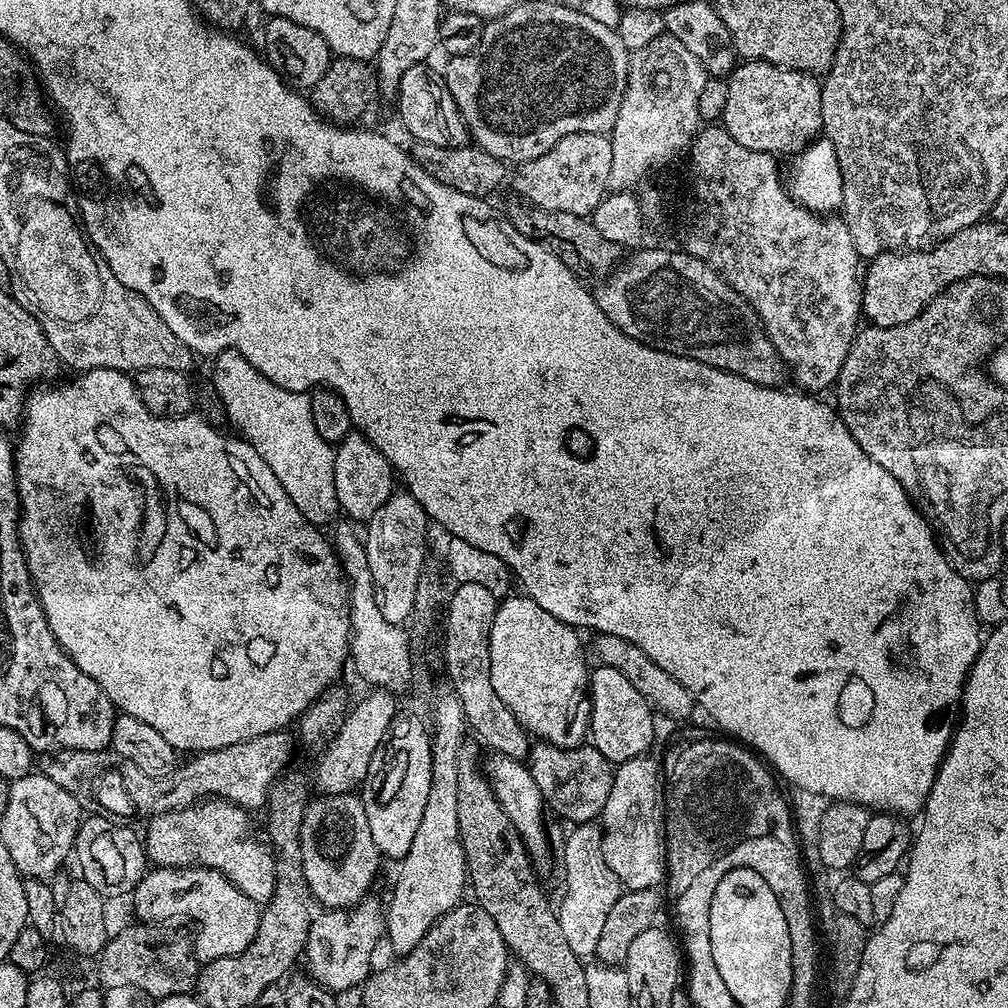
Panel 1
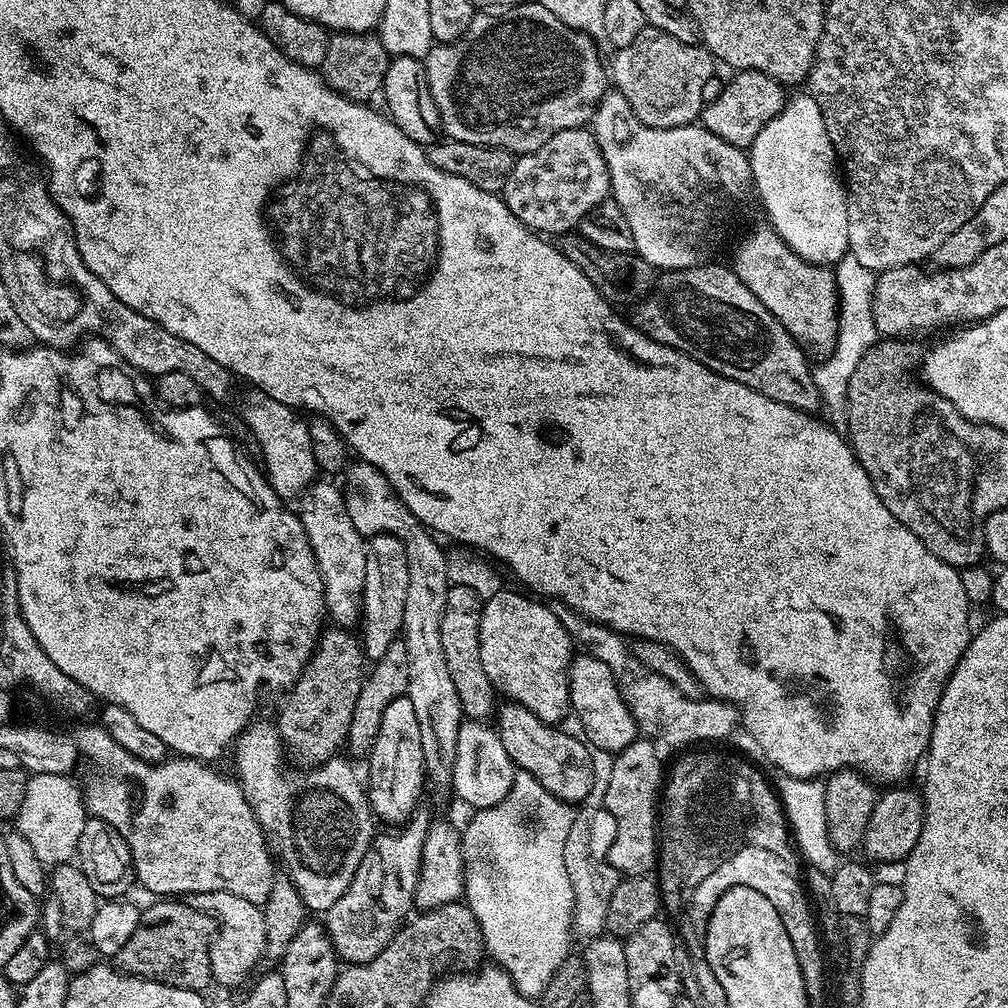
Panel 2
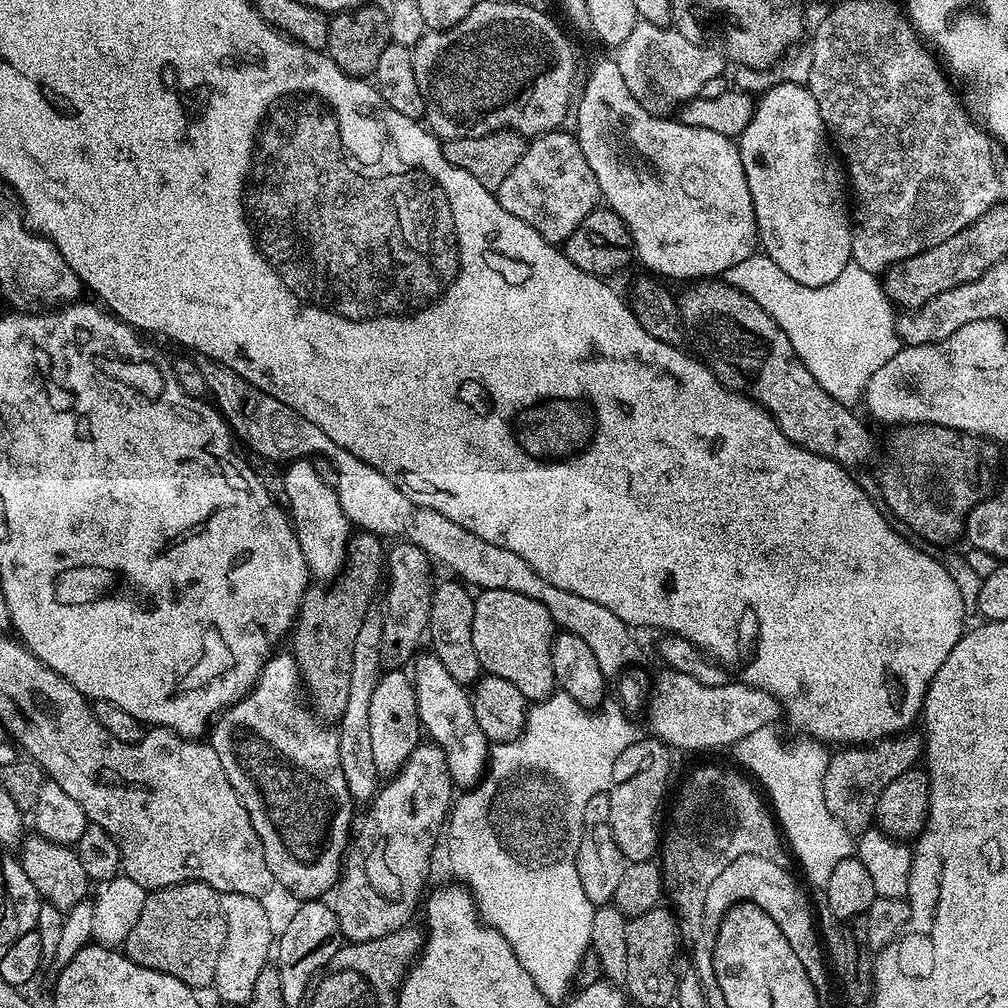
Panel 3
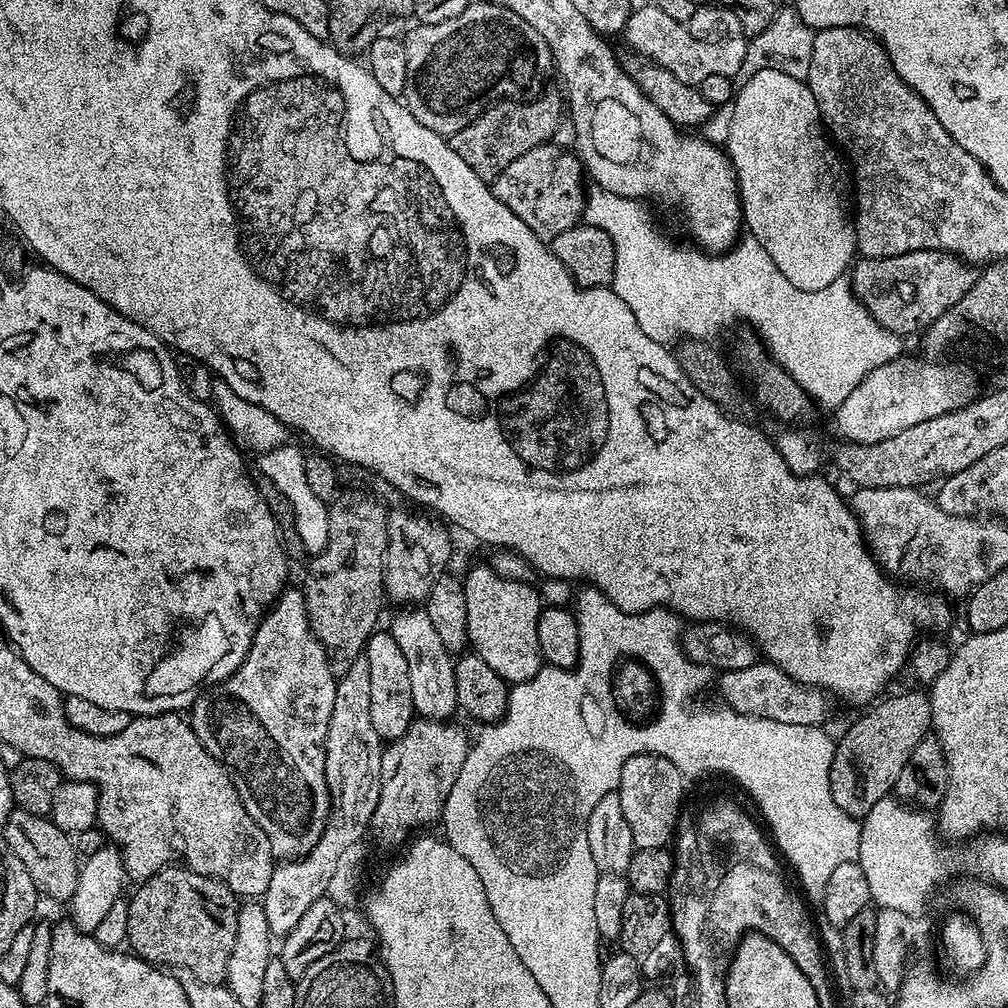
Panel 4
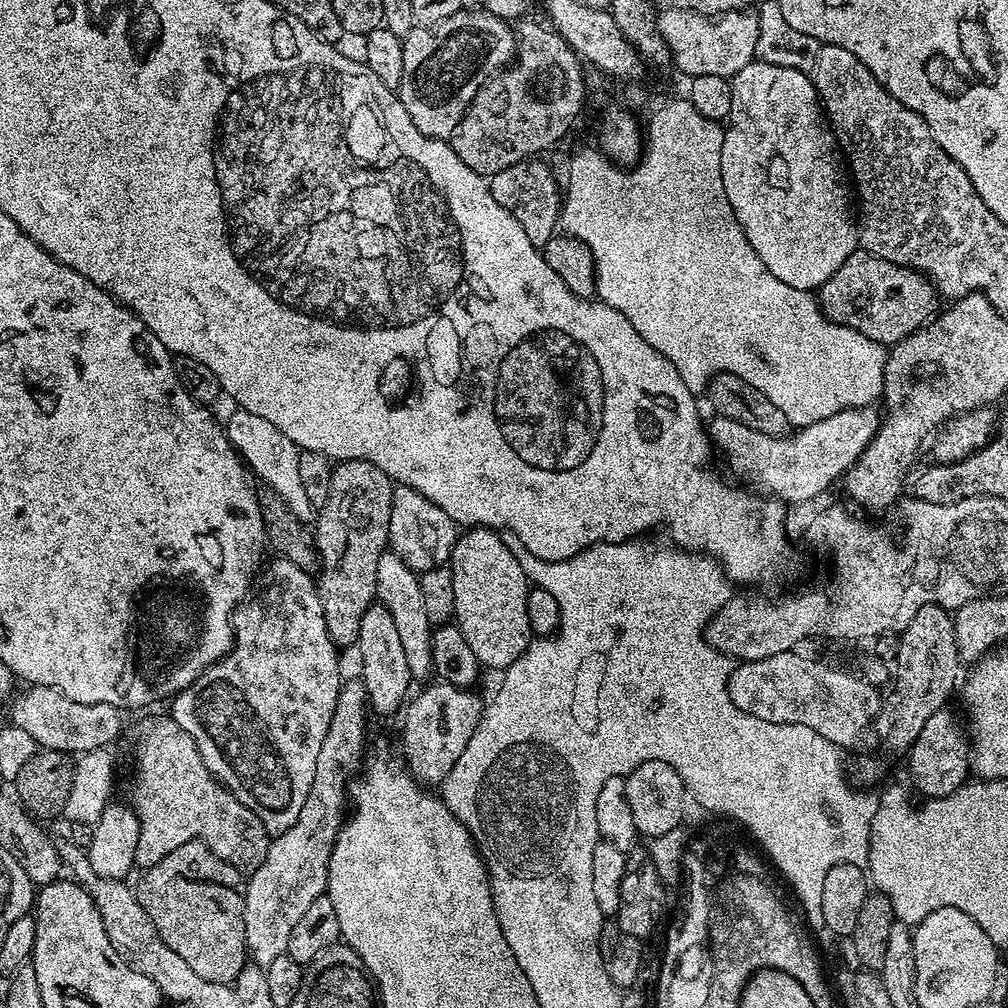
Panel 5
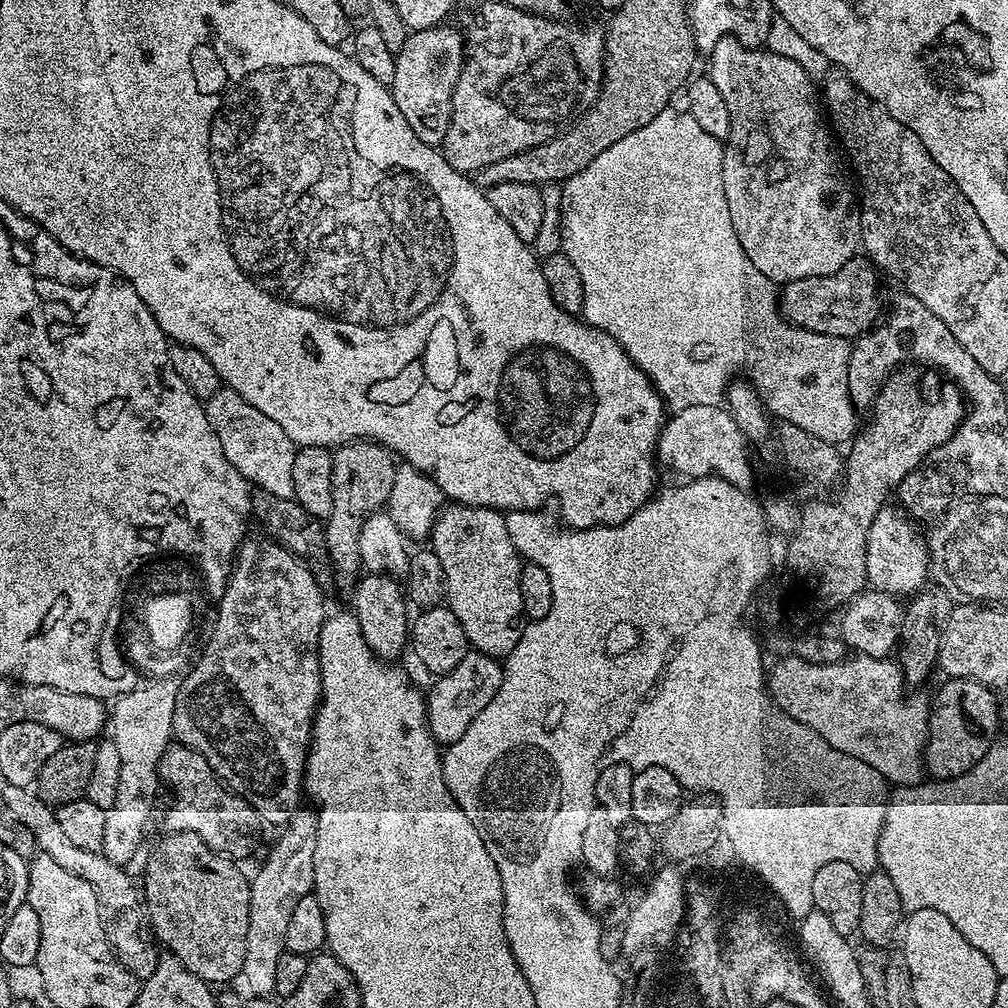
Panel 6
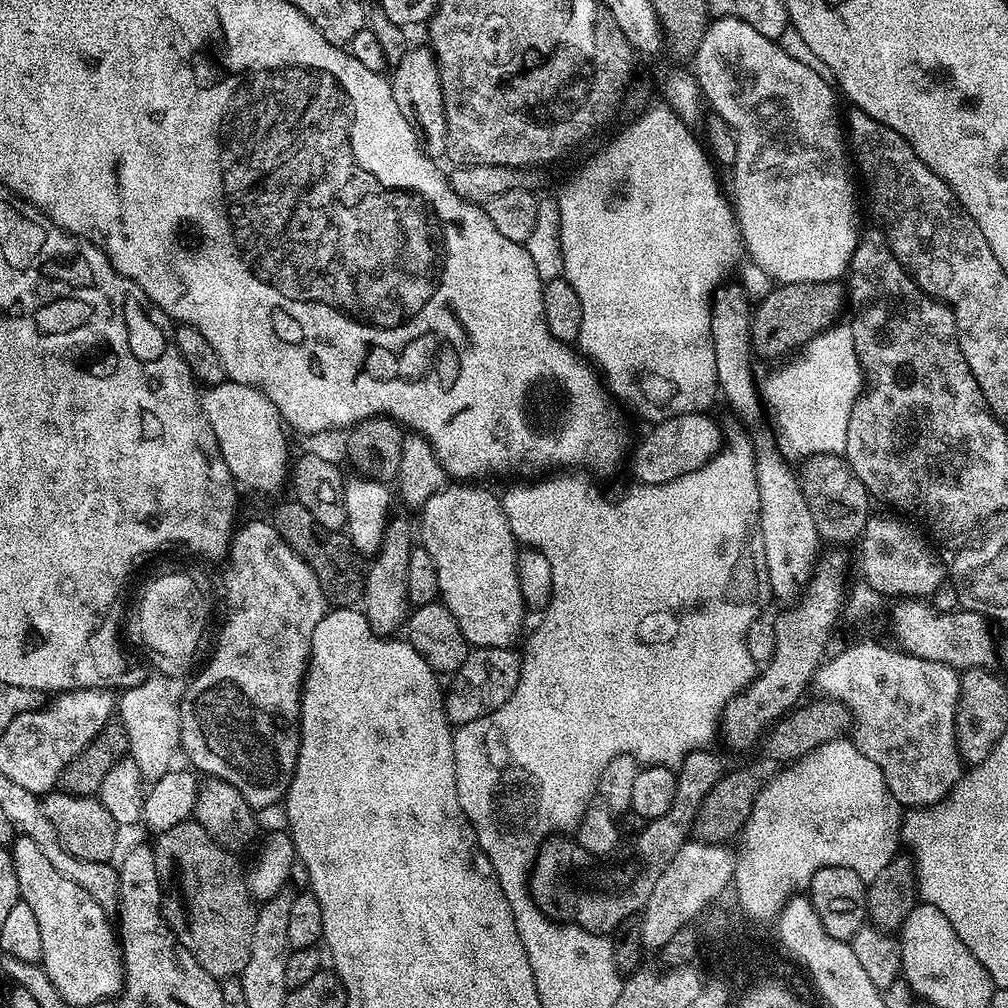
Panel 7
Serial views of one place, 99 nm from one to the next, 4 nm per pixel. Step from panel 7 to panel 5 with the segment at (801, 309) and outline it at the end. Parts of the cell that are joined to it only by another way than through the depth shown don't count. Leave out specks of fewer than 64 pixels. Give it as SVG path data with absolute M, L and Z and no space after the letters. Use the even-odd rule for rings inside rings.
M863 250L852 252L818 289L818 303L826 319L850 326L885 346L902 342L929 323L938 312L936 298L937 288L924 273L886 262L886 258L878 258Z

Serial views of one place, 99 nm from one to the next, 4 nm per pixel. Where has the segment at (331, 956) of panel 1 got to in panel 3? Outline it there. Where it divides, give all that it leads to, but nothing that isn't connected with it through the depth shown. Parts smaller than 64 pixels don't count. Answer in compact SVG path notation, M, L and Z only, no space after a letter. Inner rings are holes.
M422 742L417 746L399 772L385 784L388 785L385 788L383 785L372 797L364 821L361 824L359 821L351 837L342 865L342 875L334 889L334 907L340 932L345 941L354 944L370 942L374 938L397 932L411 921L408 919L415 914L416 908L418 912L426 892L424 883L432 868L432 851L436 848L436 839L439 836L441 839L445 831L454 803L454 785L446 764L446 754L431 742Z

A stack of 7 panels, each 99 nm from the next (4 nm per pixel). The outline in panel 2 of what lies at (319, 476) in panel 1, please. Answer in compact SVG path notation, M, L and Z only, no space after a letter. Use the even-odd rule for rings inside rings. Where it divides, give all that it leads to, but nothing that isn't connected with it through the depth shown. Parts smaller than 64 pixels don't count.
M263 394L252 395L256 396L249 398L248 409L243 409L242 415L261 444L262 468L267 482L280 495L281 500L295 501L318 476L308 425L296 417L299 416L297 409Z

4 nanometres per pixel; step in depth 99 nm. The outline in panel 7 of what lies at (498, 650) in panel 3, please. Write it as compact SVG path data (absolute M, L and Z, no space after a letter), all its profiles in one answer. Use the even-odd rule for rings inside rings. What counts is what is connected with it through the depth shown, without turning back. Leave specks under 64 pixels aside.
M452 482L433 494L418 512L418 540L430 558L434 558L434 566L438 570L439 599L448 607L450 614L454 614L464 639L478 648L507 648L515 645L520 623L526 615L516 573L518 541L512 537L510 522L506 522L500 496L484 488L472 487L476 486L468 482Z

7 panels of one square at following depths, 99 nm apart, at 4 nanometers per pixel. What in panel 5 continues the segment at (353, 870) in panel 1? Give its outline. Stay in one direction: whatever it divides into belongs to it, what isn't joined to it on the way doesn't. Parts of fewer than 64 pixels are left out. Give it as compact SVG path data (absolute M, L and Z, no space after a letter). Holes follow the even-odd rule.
M276 558L272 564L272 569L268 572L268 577L263 578L259 585L258 599L254 604L244 608L236 617L237 628L239 629L240 644L233 653L228 663L220 664L208 672L207 676L198 678L199 683L191 691L182 690L171 697L172 709L170 715L190 738L198 746L202 754L202 762L212 771L212 775L242 802L242 806L250 809L256 817L264 824L264 829L270 834L279 834L290 830L294 822L298 822L298 814L302 814L302 806L306 802L306 794L310 794L310 786L314 782L314 766L318 766L318 754L322 750L322 742L326 742L326 730L330 730L330 718L334 718L334 706L338 702L342 675L340 676L340 660L336 657L338 645L332 641L330 634L326 630L326 618L322 610L320 601L320 590L313 574L300 569L294 562L285 558Z

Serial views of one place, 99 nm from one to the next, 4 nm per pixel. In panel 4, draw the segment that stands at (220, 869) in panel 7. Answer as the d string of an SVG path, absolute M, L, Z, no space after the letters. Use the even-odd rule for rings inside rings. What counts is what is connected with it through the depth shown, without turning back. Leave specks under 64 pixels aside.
M165 866L137 888L128 904L127 947L141 960L189 972L202 984L224 984L240 913L230 886L183 866Z

